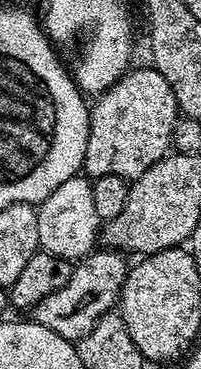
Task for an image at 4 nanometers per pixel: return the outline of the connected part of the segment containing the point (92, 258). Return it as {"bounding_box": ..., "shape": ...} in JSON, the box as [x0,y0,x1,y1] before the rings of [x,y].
{"bounding_box":[33,247,128,343],"shape":[[[105,247],[92,251],[71,268],[68,283],[64,283],[60,291],[52,291],[52,295],[34,305],[33,321],[48,327],[48,331],[56,331],[56,335],[64,339],[75,343],[81,341],[103,315],[117,306],[127,272],[128,261],[123,254]]]}

